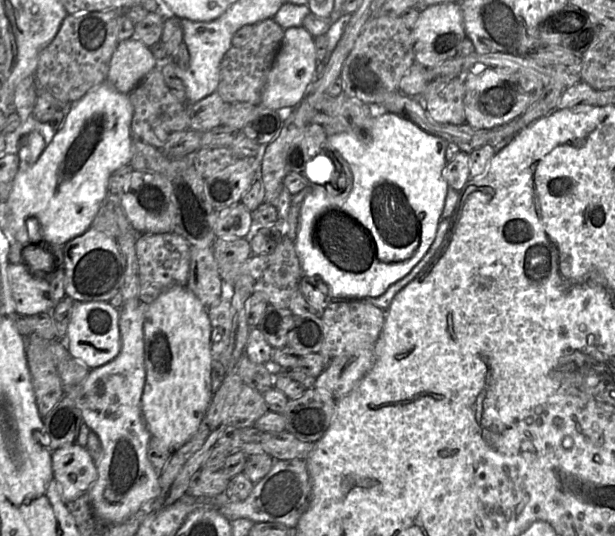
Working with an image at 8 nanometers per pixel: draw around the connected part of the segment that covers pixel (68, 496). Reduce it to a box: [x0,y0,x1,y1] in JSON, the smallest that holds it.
[51,443,97,503]

